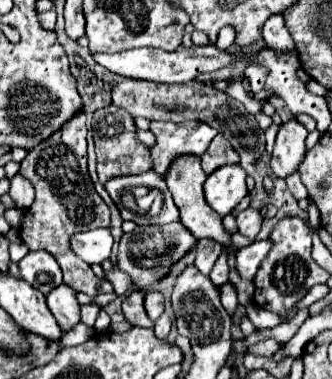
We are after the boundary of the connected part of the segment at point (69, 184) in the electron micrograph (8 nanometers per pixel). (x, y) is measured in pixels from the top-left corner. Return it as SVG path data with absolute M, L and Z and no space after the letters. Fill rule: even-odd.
M82 111L76 113L56 133L52 133L50 139L44 139L32 151L28 151L20 173L28 177L36 189L36 199L28 209L20 229L22 241L30 247L30 251L44 249L52 253L64 271L64 283L76 291L90 297L112 293L114 287L108 281L96 277L90 265L70 251L70 235L110 225L110 209L94 191L86 167L86 115Z

